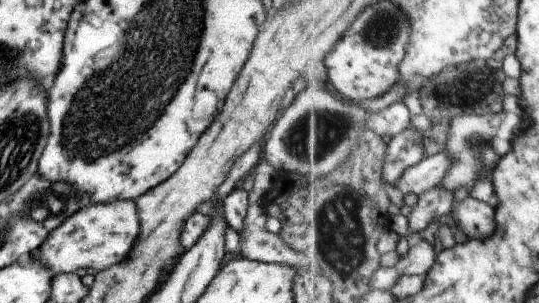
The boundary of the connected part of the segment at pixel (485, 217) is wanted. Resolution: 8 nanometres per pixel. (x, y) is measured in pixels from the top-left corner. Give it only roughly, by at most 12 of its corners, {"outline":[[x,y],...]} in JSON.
{"outline":[[467,197],[449,214],[471,240],[497,232],[497,203]]}

